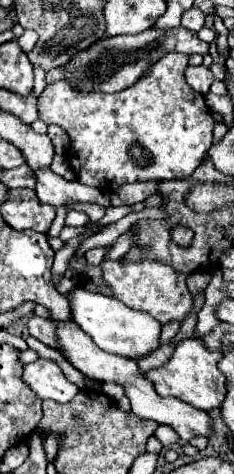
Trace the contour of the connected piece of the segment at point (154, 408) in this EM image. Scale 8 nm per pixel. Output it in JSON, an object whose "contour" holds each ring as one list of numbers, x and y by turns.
{"contour":[[55,323,57,325,57,337,59,337,59,345,67,357,67,361,77,367,83,375,93,377,97,381,115,381,121,383,125,387,125,395,131,401,131,411,143,419,153,419,161,425,169,425,177,431,177,435,185,441,189,441,191,437,209,437,211,435,211,417,209,413,203,413,201,409,195,409,175,397,161,397,157,395,157,391,153,389,153,385,139,373,139,367,135,361,127,359,127,357,119,357,119,355,111,355,105,353,103,349,99,349,91,337,87,337,87,333,83,333,75,323]]}

